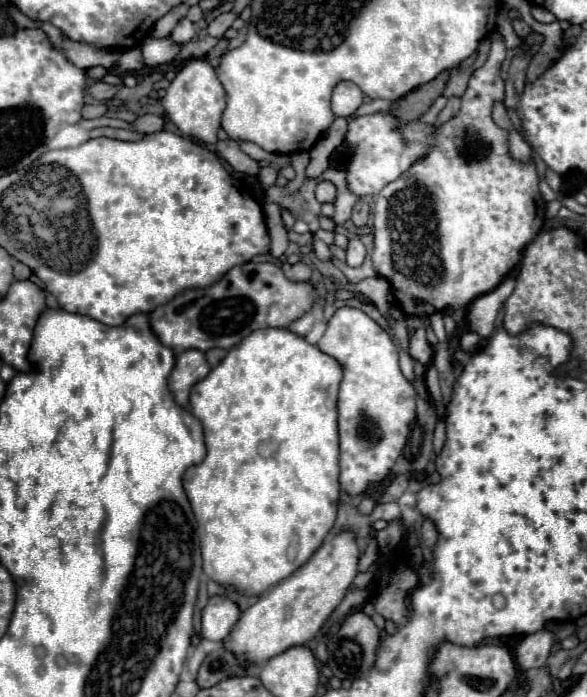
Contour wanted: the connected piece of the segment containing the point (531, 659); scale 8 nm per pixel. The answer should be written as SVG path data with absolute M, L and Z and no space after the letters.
M541 630L541 632L525 636L515 650L517 664L523 670L541 668L545 664L545 660L549 658L549 650L551 650L553 642L555 642L555 636L549 630Z

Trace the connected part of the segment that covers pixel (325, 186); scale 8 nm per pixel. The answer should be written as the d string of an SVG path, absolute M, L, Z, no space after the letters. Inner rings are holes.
M319 182L317 184L317 190L315 190L315 196L317 196L317 200L323 204L323 202L335 202L335 198L337 198L337 188L335 188L335 184L331 184L331 182Z

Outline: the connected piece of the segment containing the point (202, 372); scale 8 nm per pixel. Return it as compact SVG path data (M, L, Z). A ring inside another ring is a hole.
M187 350L177 356L175 366L169 374L169 390L173 400L181 406L189 406L189 392L195 386L195 382L203 380L209 374L209 364L205 360L205 354L199 350Z

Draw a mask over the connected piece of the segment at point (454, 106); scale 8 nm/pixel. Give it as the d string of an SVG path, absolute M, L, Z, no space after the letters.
M449 98L447 100L447 106L439 114L439 124L447 122L451 116L455 116L459 112L459 104L461 104L461 98Z

